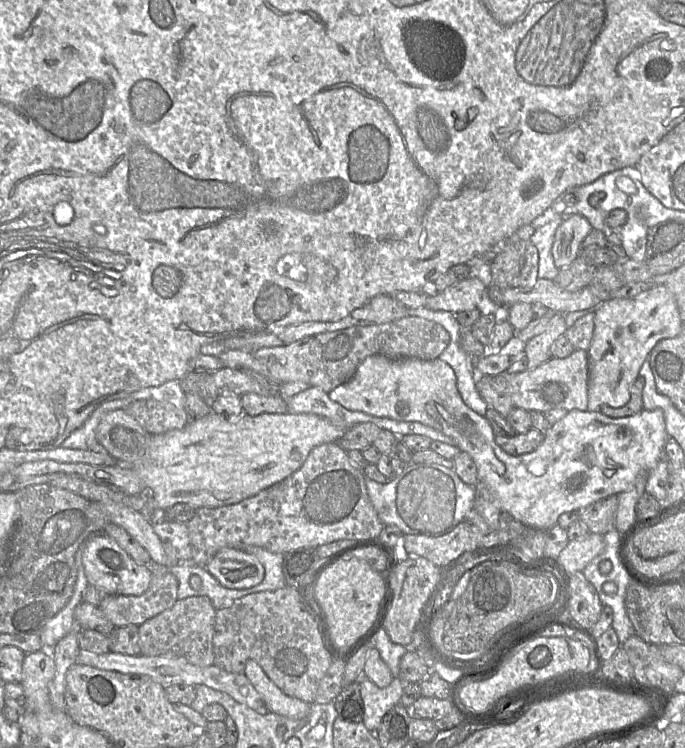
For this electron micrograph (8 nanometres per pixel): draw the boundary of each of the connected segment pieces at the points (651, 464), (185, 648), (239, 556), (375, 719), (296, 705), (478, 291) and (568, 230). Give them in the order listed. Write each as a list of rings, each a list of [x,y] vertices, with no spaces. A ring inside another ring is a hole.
[[[372,355],[367,357],[358,366],[354,376],[349,381],[337,386],[335,389],[329,392],[328,395],[332,401],[337,402],[348,410],[360,411],[372,416],[384,417],[397,421],[420,422],[451,437],[455,441],[455,446],[457,446],[461,452],[468,453],[474,460],[478,471],[478,481],[488,486],[496,499],[499,501],[500,510],[510,513],[516,520],[524,525],[540,530],[549,530],[552,528],[555,524],[557,524],[559,516],[565,512],[579,511],[580,509],[584,509],[585,507],[601,499],[611,495],[618,495],[621,492],[629,489],[640,474],[649,473],[657,466],[661,459],[665,459],[663,457],[664,449],[669,438],[666,431],[664,412],[659,408],[655,410],[643,409],[641,412],[633,416],[621,418],[611,418],[604,415],[600,411],[581,411],[573,409],[568,411],[562,419],[550,426],[550,428],[545,432],[543,442],[534,451],[521,455],[508,454],[496,443],[493,428],[485,416],[476,413],[464,403],[457,389],[457,378],[454,370],[449,364],[440,360],[439,358],[435,360],[421,360],[419,358],[391,359],[383,355]]]
[[[207,596],[178,599],[171,608],[139,626],[140,654],[182,657],[200,667],[214,665],[213,635],[216,611]]]
[[[223,548],[205,568],[229,589],[247,589],[260,584],[265,576],[261,562],[252,554],[235,548]]]
[[[365,676],[356,682],[359,682],[360,694],[364,704],[362,723],[369,731],[376,732],[384,715],[400,703],[404,683],[400,678],[393,678],[387,687],[380,688]]]
[[[253,659],[247,660],[244,674],[259,693],[269,712],[293,720],[308,716],[310,704],[283,693]]]
[[[468,277],[439,293],[431,294],[425,307],[435,311],[449,311],[454,314],[475,308],[478,308],[481,314],[495,313],[501,309],[490,300],[484,281],[478,277]]]
[[[580,214],[563,217],[552,246],[552,256],[558,269],[568,267],[578,257],[581,244],[593,230],[589,221]]]

